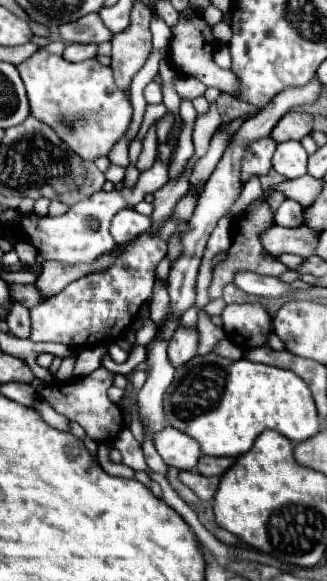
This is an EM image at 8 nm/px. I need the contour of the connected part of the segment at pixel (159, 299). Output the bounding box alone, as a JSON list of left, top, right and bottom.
[151,279,169,323]

